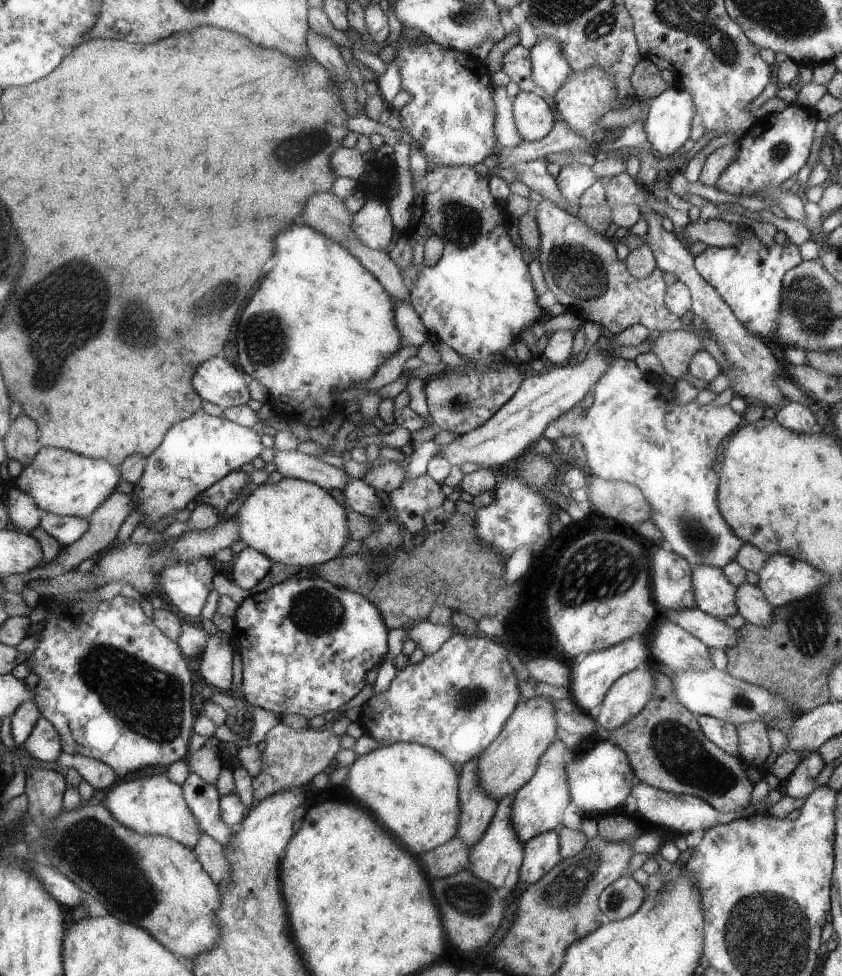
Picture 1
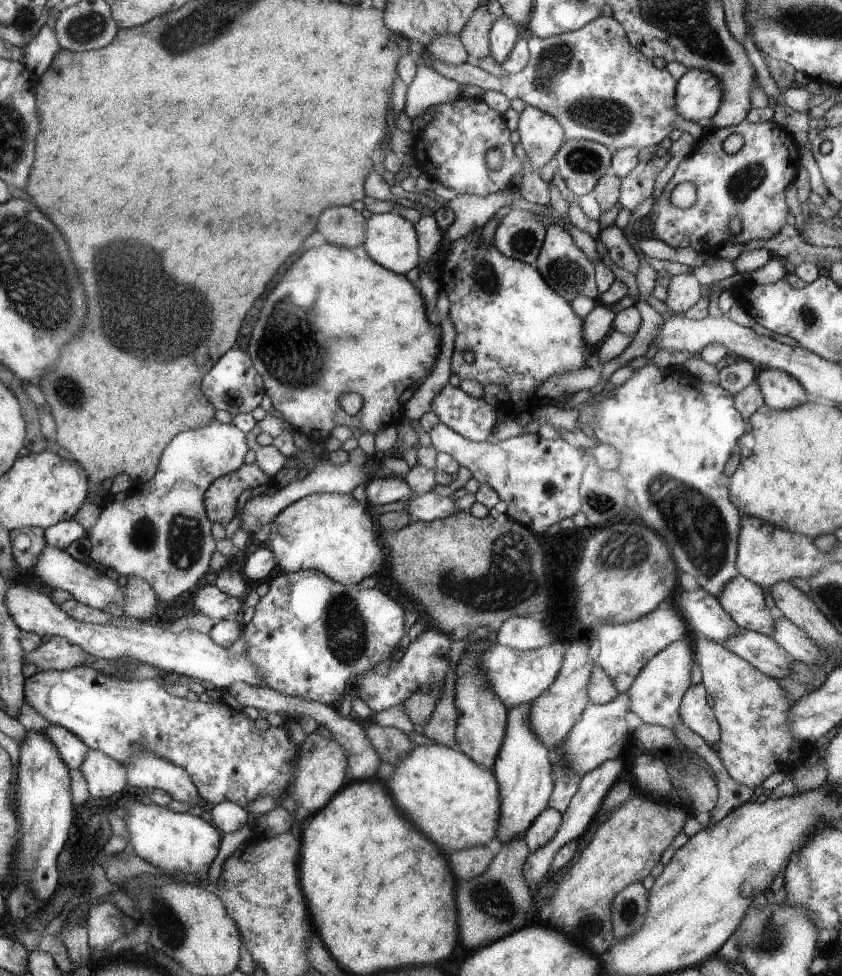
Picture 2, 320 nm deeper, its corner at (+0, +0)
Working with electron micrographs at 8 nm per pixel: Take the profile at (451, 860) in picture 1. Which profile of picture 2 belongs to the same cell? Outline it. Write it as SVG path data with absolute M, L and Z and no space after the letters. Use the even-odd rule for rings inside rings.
M492 839L484 847L472 847L452 852L450 862L452 862L452 870L456 870L456 878L466 882L481 877L489 869L499 847L499 842Z

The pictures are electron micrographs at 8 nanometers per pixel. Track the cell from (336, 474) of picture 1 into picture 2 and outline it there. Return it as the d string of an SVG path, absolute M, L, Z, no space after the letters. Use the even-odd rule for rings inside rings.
M390 475L387 477L374 477L365 485L367 502L374 506L392 504L398 500L406 499L412 492L403 477Z

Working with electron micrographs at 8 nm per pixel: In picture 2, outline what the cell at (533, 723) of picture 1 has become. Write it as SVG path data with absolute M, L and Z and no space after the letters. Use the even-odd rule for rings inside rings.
M584 640L572 644L571 648L567 650L563 668L560 669L554 684L544 694L533 700L531 727L549 751L560 746L566 740L575 724L583 716L584 709L591 703L590 682L596 664L588 657L589 645L590 643L584 642Z

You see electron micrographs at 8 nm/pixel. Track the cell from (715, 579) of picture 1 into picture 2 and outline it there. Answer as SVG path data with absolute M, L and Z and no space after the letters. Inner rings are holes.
M742 575L733 578L718 597L740 629L766 636L775 633L776 618L764 603L765 590Z

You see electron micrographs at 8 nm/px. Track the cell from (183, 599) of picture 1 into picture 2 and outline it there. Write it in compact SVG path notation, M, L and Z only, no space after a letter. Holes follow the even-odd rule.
M213 583L202 584L195 593L192 600L194 610L209 616L214 623L238 618L245 608L242 599L227 595Z

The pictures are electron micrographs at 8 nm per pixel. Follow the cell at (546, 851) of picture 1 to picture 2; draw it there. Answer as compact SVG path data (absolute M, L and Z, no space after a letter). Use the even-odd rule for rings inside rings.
M552 807L544 809L524 833L523 841L527 843L528 850L534 852L544 848L558 832L562 822L563 814L559 810Z

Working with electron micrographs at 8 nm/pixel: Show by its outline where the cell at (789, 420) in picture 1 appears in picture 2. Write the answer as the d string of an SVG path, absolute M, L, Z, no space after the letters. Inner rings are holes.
M758 368L755 381L765 403L776 410L788 410L808 402L808 394L796 377L786 371Z

